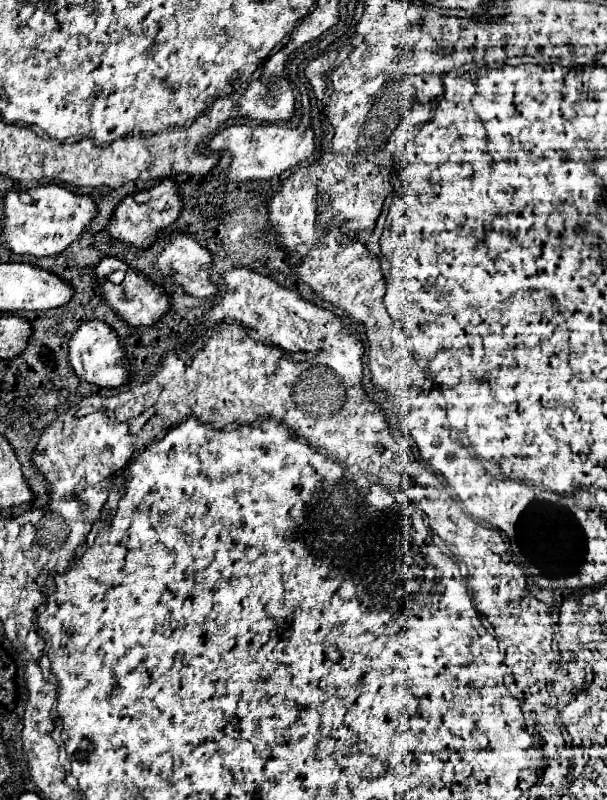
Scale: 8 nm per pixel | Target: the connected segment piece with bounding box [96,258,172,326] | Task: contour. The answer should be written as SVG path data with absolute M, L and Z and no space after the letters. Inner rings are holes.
M104 258L104 260L98 264L96 274L98 274L98 280L100 280L100 284L102 284L102 292L104 292L104 298L106 298L108 306L114 308L114 310L122 316L122 320L126 320L130 326L152 326L152 324L160 322L162 316L164 316L164 314L170 310L170 306L172 306L172 304L170 304L170 296L168 296L160 286L156 286L148 276L140 274L138 270L126 266L126 264L124 264L122 260L118 260L118 258ZM118 270L122 270L122 272L126 274L126 278L124 278L124 282L114 284L114 282L108 280L108 276L110 276L112 272L118 272Z

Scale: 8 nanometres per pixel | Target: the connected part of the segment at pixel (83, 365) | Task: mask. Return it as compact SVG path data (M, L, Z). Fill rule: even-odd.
M100 320L82 324L76 330L76 334L70 338L68 346L70 346L70 354L68 354L70 364L76 372L76 376L80 376L82 380L102 386L102 388L118 388L130 380L132 364L128 360L124 346L118 342L118 334L108 324L104 324Z

